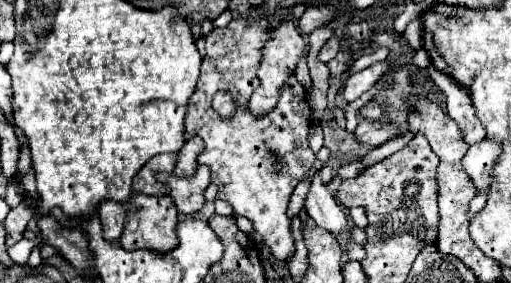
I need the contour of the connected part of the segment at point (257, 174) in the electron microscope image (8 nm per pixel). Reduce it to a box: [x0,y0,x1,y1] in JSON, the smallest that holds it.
[185,16,317,260]

